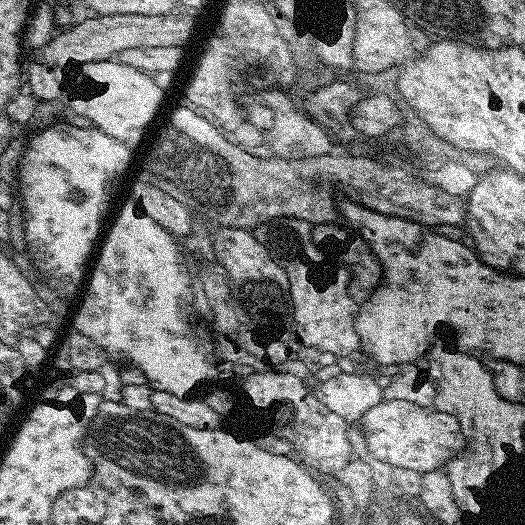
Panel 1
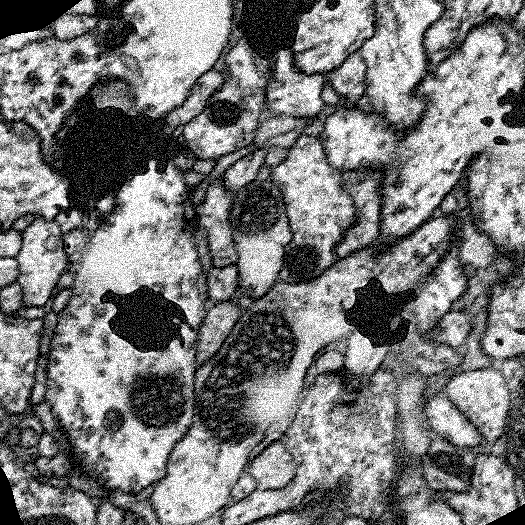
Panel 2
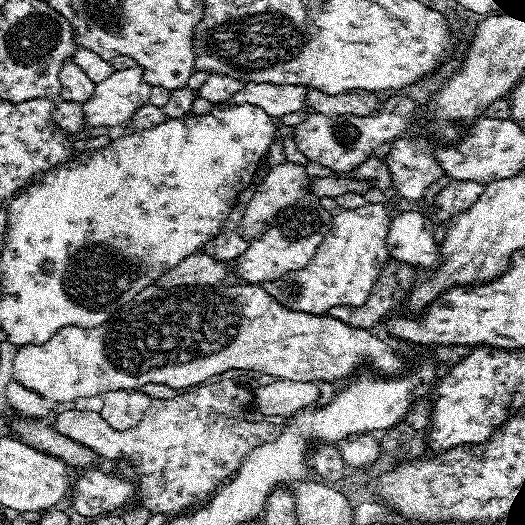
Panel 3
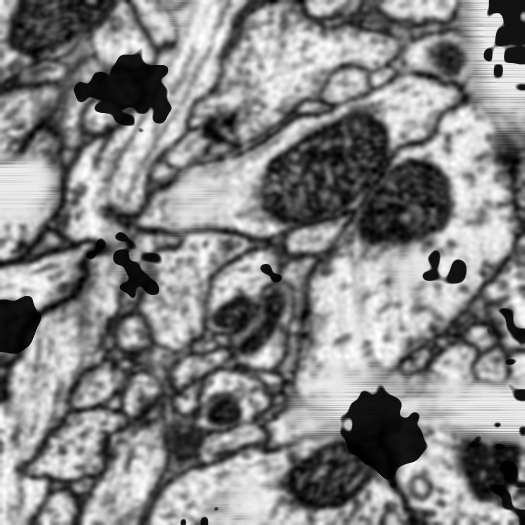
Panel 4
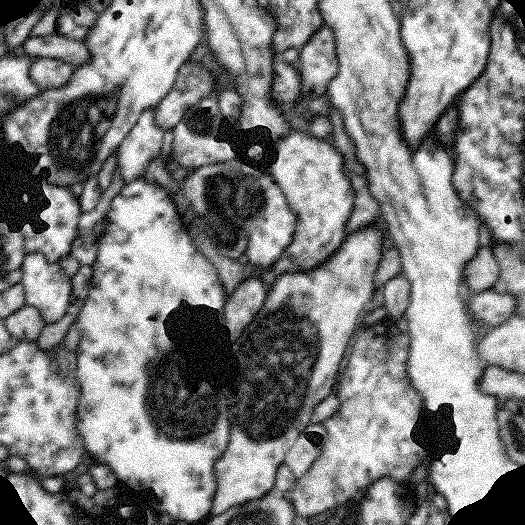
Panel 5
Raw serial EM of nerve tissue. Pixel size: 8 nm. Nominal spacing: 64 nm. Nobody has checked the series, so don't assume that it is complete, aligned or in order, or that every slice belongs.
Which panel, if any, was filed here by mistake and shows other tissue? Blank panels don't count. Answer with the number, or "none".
none

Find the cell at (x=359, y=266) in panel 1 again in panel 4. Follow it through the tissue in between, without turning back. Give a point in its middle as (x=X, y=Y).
(x=144, y=245)

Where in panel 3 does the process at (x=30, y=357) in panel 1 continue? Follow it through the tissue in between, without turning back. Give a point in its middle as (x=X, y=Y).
(x=69, y=115)

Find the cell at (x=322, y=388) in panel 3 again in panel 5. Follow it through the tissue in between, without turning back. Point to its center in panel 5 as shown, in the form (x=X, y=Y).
(x=389, y=267)

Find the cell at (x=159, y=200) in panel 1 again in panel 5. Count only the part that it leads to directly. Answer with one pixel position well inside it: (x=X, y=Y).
(x=243, y=304)

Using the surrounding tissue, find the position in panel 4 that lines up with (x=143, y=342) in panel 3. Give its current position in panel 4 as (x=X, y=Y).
(x=349, y=148)

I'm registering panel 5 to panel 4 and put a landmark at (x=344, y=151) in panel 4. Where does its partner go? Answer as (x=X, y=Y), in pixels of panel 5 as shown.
(x=270, y=400)

